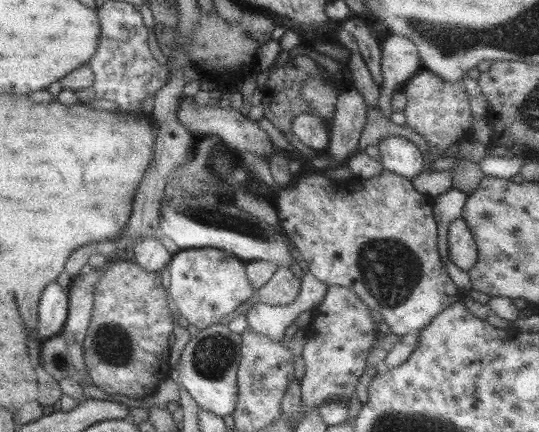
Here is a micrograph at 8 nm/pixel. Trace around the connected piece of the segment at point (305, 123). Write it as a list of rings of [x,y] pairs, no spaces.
[[[302,113],[291,120],[290,133],[299,142],[312,150],[323,153],[328,145],[328,130],[324,122],[308,113]]]

